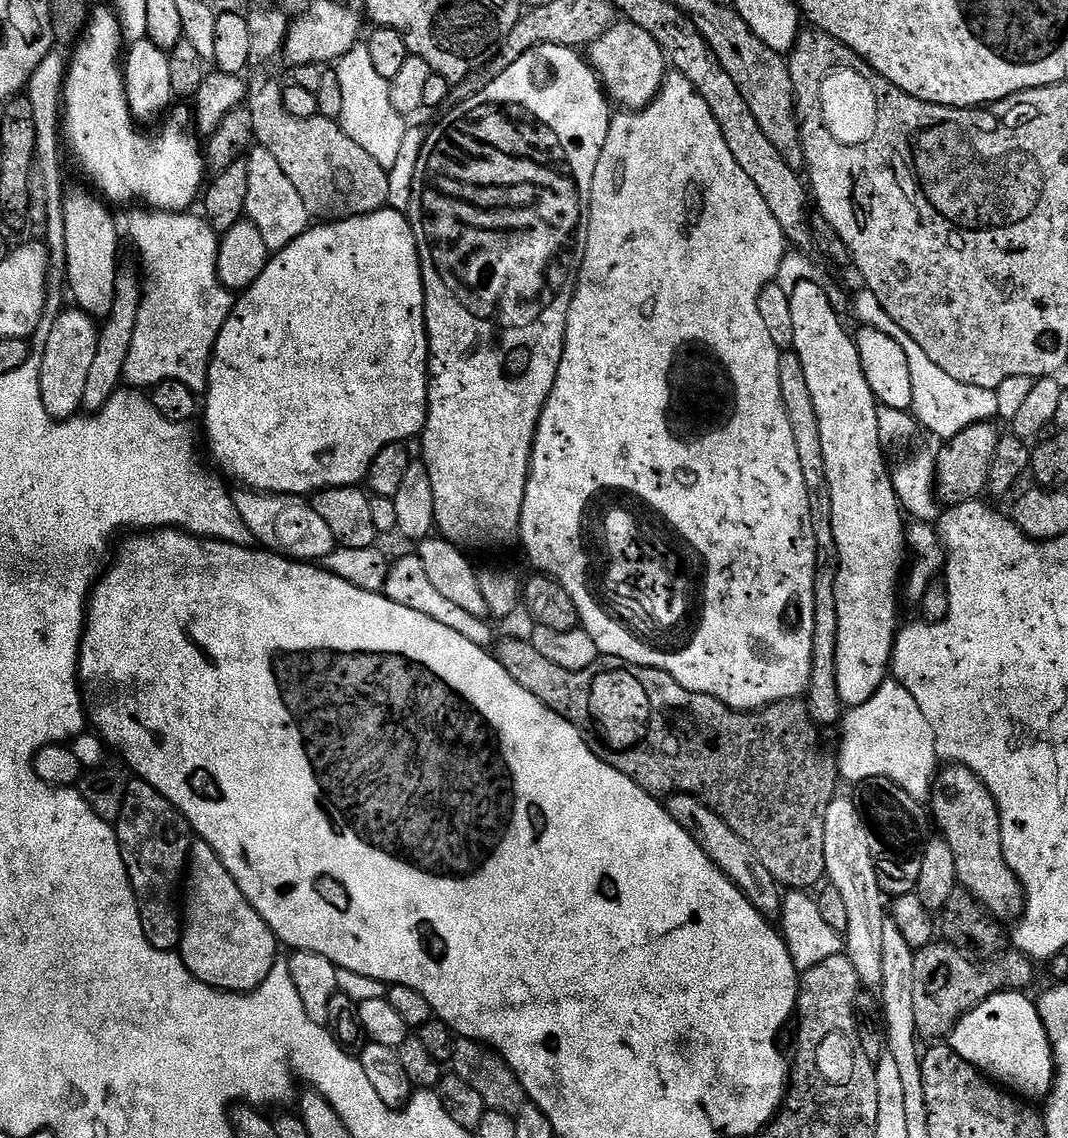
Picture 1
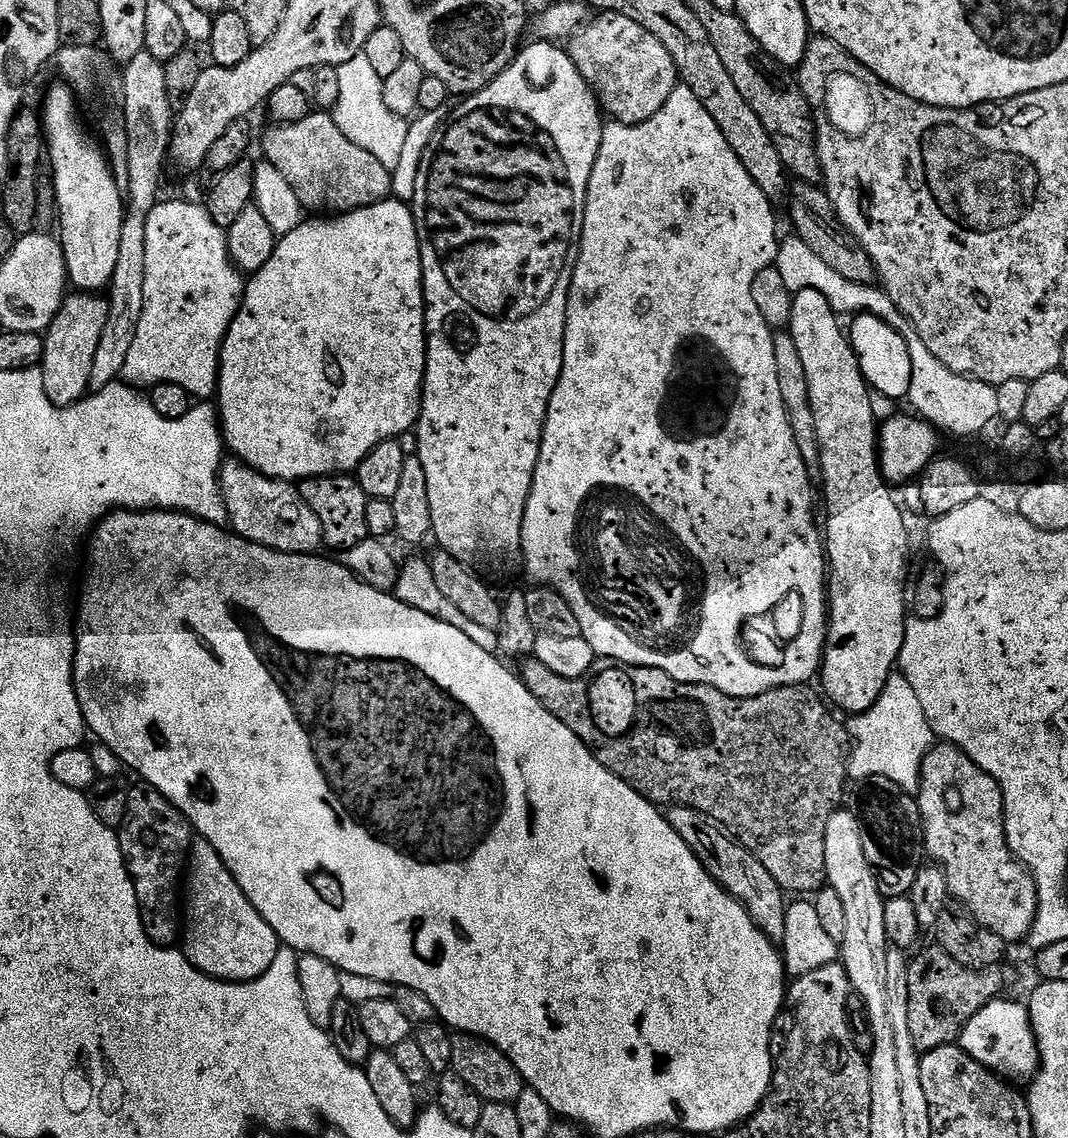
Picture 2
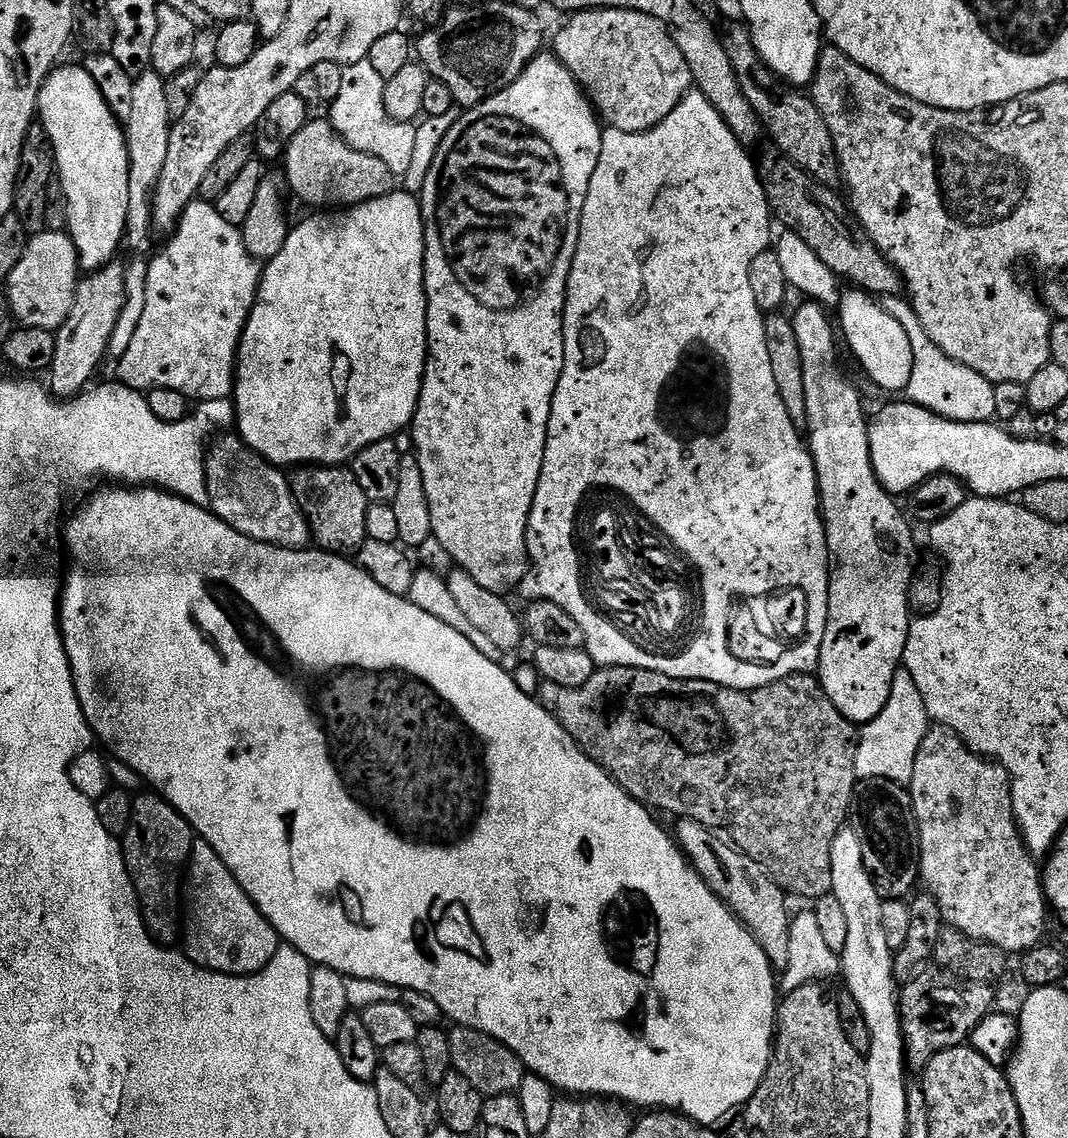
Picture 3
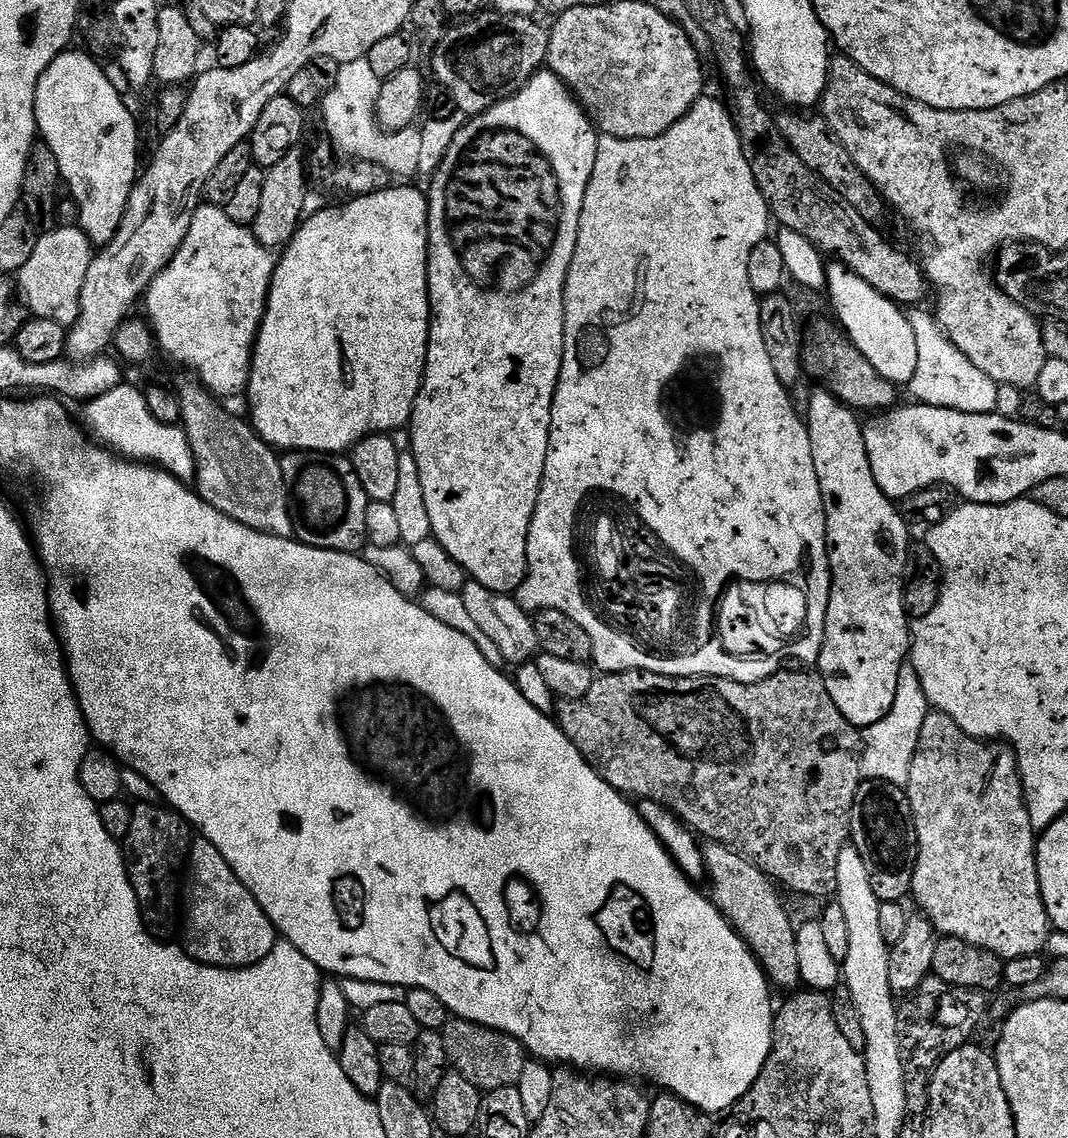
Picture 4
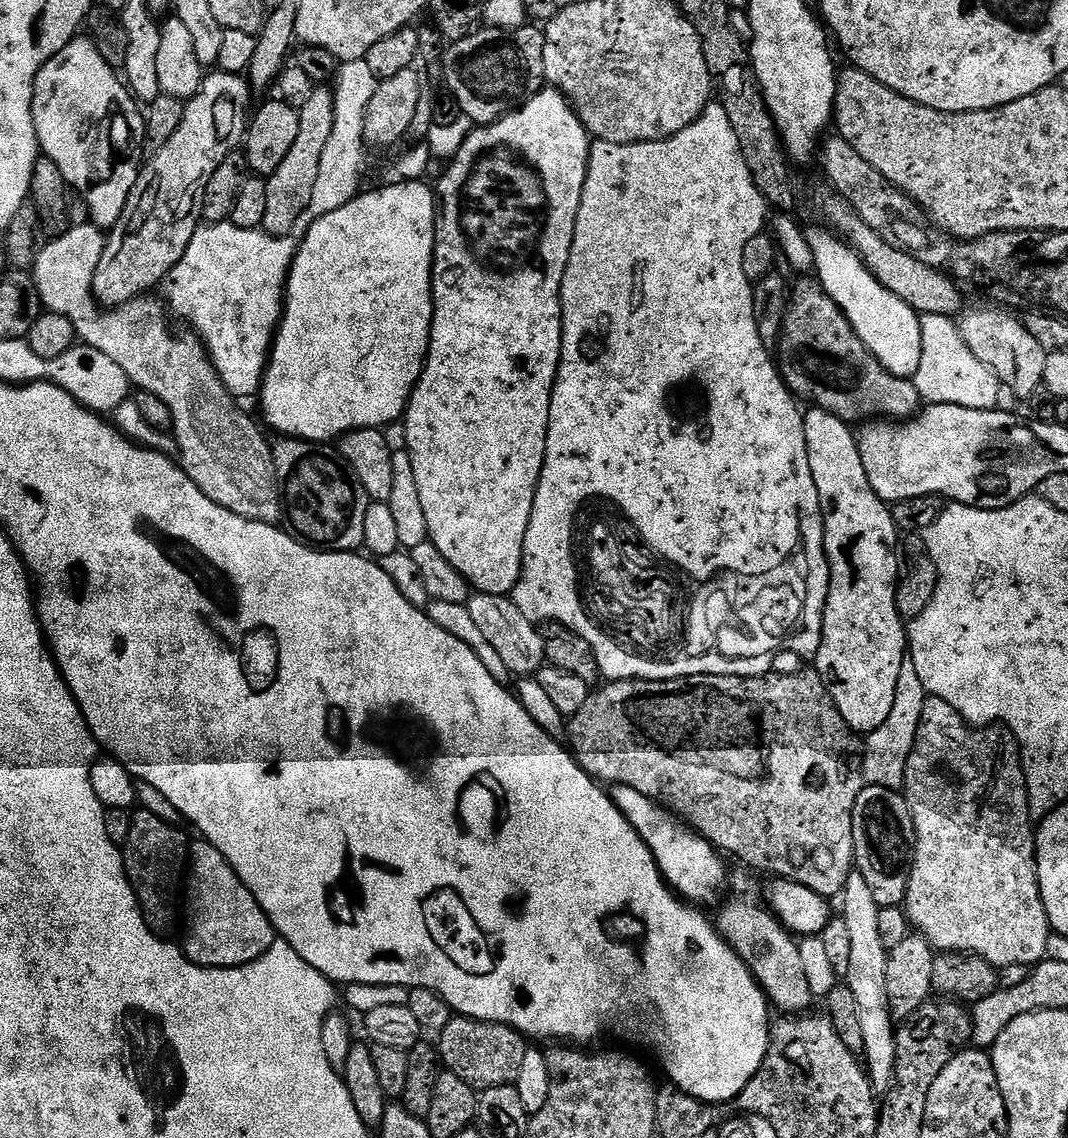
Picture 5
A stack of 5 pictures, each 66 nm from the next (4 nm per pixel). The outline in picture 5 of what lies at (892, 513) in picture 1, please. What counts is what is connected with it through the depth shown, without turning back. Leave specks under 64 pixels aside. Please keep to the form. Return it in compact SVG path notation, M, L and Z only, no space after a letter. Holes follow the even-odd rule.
M812 406L804 412L804 429L806 430L806 450L810 454L810 474L814 474L814 486L818 486L818 498L824 511L824 552L828 556L830 570L830 586L824 607L824 625L822 626L822 642L814 657L814 670L822 678L834 706L846 718L846 722L858 734L872 733L886 721L894 707L894 696L897 693L899 674L902 669L903 658L906 655L906 624L896 605L896 586L902 575L902 536L896 530L896 523L892 517L891 507L870 486L870 478L866 478L866 469L862 467L862 454L858 454L856 432L851 428L849 421L838 418L826 410Z

